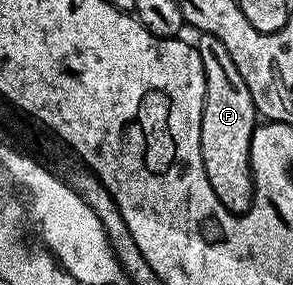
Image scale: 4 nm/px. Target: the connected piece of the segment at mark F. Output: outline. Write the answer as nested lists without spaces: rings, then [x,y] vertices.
[[[202,35],[196,45],[196,52],[202,61],[206,93],[200,113],[200,148],[206,177],[214,197],[222,201],[226,210],[234,215],[244,215],[252,208],[252,199],[256,195],[256,185],[252,182],[252,133],[258,126],[258,112],[242,81],[242,73],[234,66],[230,52],[218,37]]]

